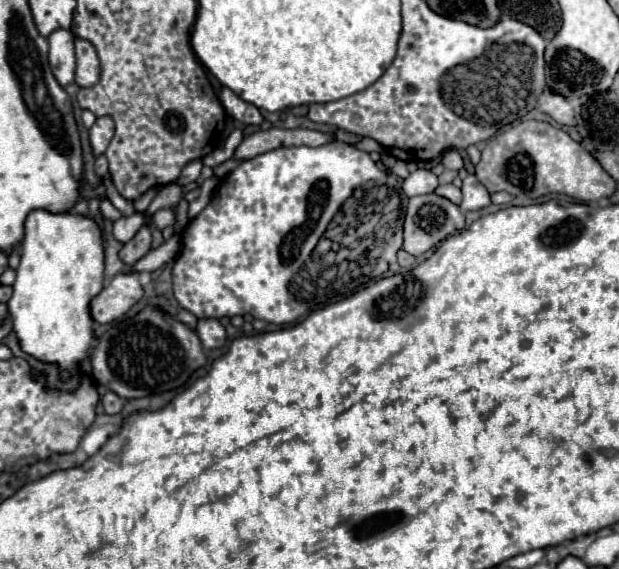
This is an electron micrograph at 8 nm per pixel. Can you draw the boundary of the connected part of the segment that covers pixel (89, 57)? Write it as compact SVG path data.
M75 39L75 55L77 55L75 83L79 87L93 87L99 81L99 73L101 73L95 47L89 41Z

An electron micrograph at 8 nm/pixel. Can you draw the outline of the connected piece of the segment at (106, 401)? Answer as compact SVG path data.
M107 391L107 393L105 393L105 397L103 397L103 407L105 407L105 413L107 413L107 415L119 413L119 411L123 409L123 405L125 405L125 399L121 399L117 393L113 393L113 391Z

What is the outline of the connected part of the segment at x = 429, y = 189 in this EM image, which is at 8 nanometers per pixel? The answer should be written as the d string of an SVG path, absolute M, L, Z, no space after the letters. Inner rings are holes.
M415 169L405 181L403 181L403 191L407 197L415 197L415 195L425 195L425 193L433 193L437 187L437 177L429 171L429 169Z

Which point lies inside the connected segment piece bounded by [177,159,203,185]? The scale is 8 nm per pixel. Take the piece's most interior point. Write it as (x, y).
(191, 172)

